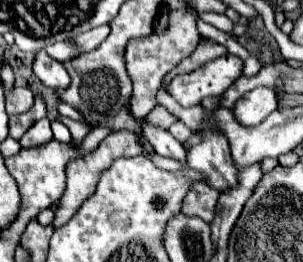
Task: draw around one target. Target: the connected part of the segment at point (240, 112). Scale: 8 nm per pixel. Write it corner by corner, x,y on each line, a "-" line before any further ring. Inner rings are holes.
254,88
252,92
244,94
234,108
234,114
240,124
244,126
256,126
260,124
268,114
272,114
278,108
278,94
274,88

